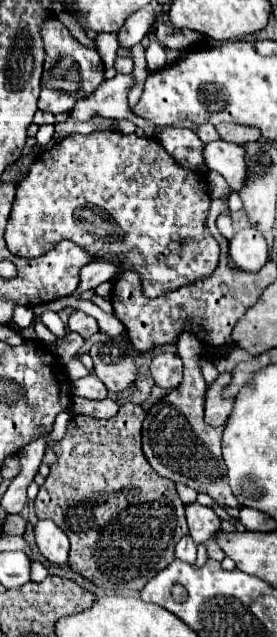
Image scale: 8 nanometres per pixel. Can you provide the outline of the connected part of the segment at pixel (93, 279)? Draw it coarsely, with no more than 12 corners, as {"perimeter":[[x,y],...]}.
{"perimeter":[[106,259],[82,267],[80,285],[71,296],[122,273],[122,265]]}

